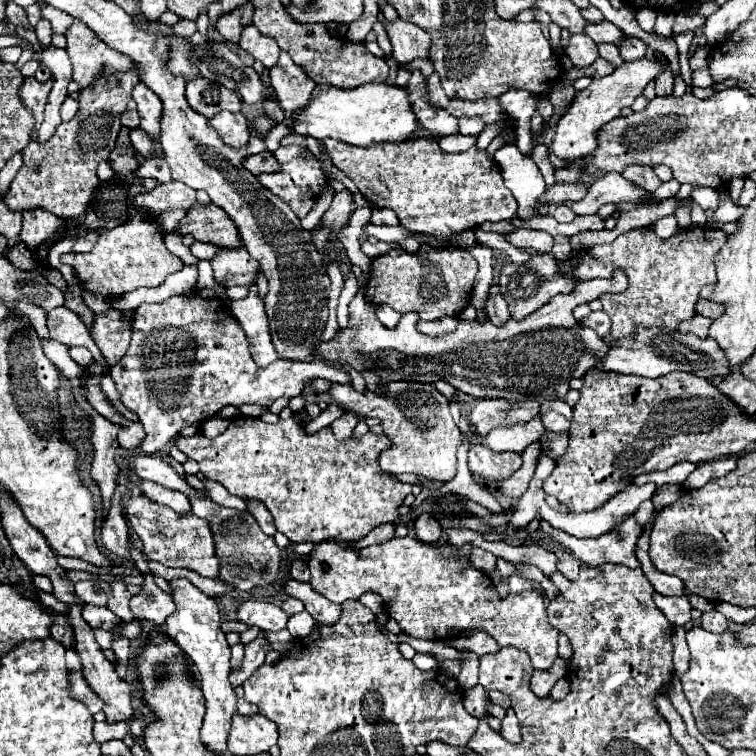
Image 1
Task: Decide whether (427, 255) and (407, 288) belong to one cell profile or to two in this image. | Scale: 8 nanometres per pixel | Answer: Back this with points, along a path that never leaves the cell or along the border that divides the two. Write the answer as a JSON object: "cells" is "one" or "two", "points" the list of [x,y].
{"cells":"one","points":[[424,274]]}

